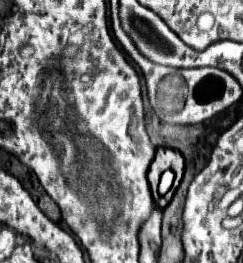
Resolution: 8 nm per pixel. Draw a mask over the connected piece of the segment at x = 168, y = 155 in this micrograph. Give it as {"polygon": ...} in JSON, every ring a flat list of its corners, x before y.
{"polygon":[[159,147,157,149,157,155,149,167,149,173,147,173,147,179,149,179,149,185,151,185,151,193,153,193,153,201,161,203,161,209,167,207,167,201,165,197,159,197,157,193,157,183,159,183,159,177,163,171,171,169,175,173,175,183,173,183,173,189,177,189,181,177,183,177,183,157,179,151,173,151,173,149,165,149,165,147]]}

